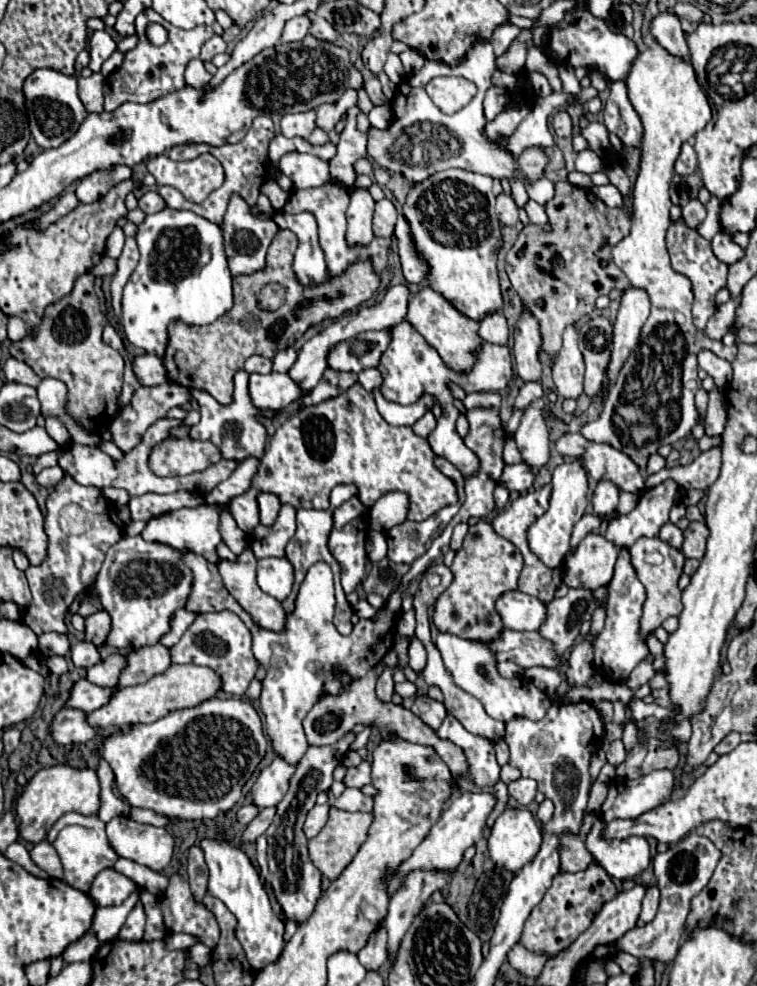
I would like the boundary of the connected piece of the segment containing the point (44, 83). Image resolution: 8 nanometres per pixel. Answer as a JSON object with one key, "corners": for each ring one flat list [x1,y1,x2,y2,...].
{"corners":[[35,70,23,86,27,96,27,112,29,112,29,128,35,142,41,148,57,148,65,140,69,140,81,122,87,118,87,110,77,96,77,80,73,76,65,76,57,70]]}

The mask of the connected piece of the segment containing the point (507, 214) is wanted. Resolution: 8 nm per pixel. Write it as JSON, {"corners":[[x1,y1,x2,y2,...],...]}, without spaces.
{"corners":[[499,194,497,196,497,214,499,214,501,224,515,226,519,222,519,208,517,208,511,194]]}

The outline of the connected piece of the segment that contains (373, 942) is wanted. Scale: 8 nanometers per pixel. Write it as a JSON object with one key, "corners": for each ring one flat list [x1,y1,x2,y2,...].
{"corners":[[381,924,369,938,367,946,357,954,359,962,367,968,367,970,377,970,385,960,387,960,387,934,385,934,385,926]]}

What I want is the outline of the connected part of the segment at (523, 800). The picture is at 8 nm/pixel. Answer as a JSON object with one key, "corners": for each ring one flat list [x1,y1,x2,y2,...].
{"corners":[[519,778,509,784,509,794,517,800,517,804,529,806,537,794,537,782,533,782,531,778]]}

